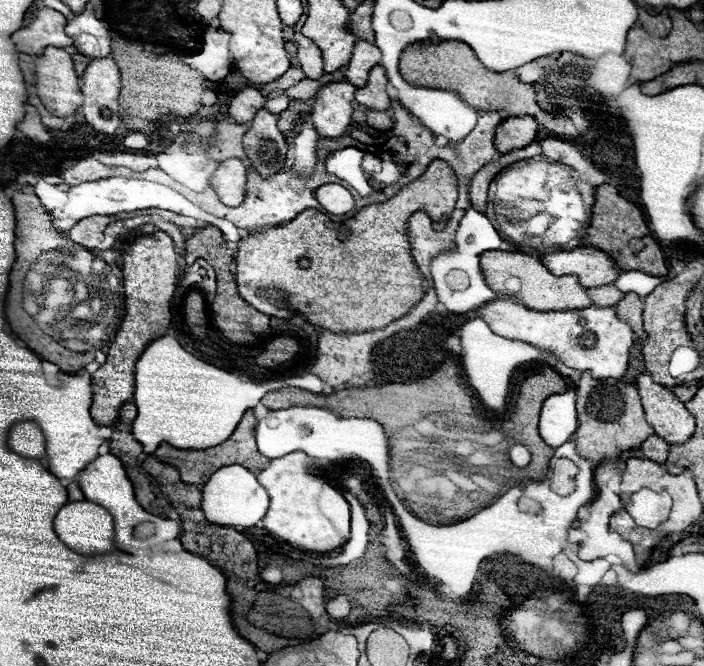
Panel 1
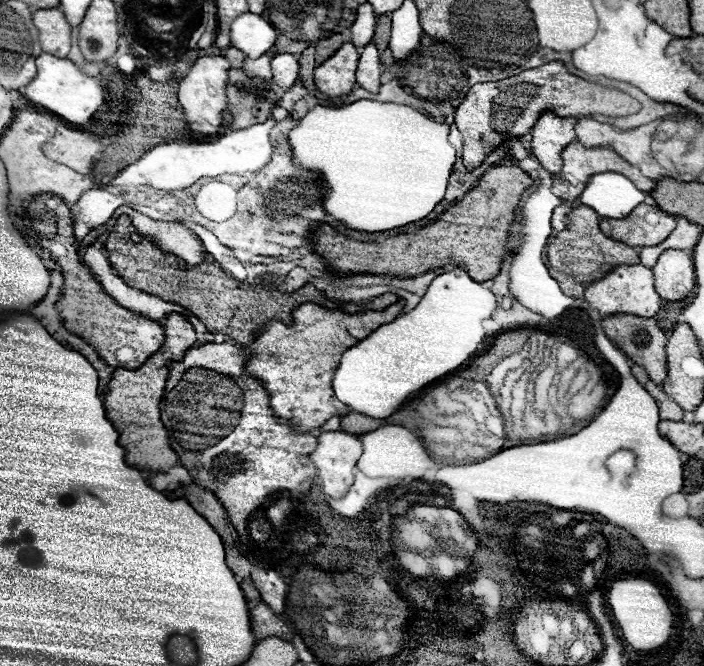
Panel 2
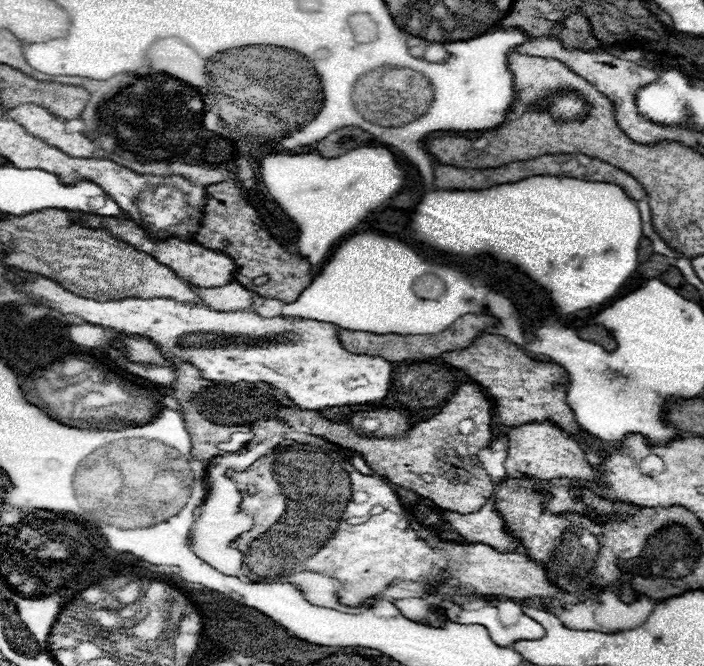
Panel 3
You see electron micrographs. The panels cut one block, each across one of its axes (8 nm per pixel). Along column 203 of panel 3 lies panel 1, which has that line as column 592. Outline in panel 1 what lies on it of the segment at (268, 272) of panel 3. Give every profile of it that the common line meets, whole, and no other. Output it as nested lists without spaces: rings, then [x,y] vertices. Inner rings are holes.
[[[602,184],[596,188],[596,204],[592,208],[592,226],[588,228],[588,236],[584,246],[594,246],[608,252],[622,270],[640,270],[652,276],[668,274],[668,266],[662,254],[658,240],[652,236],[640,208],[618,194],[618,190],[610,184]]]

